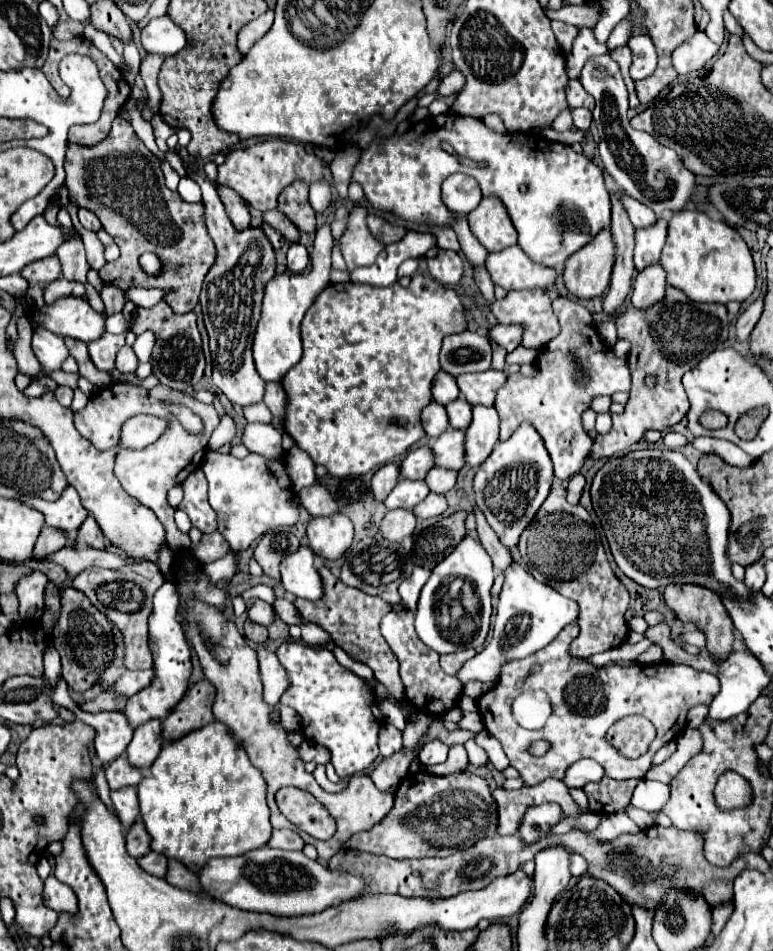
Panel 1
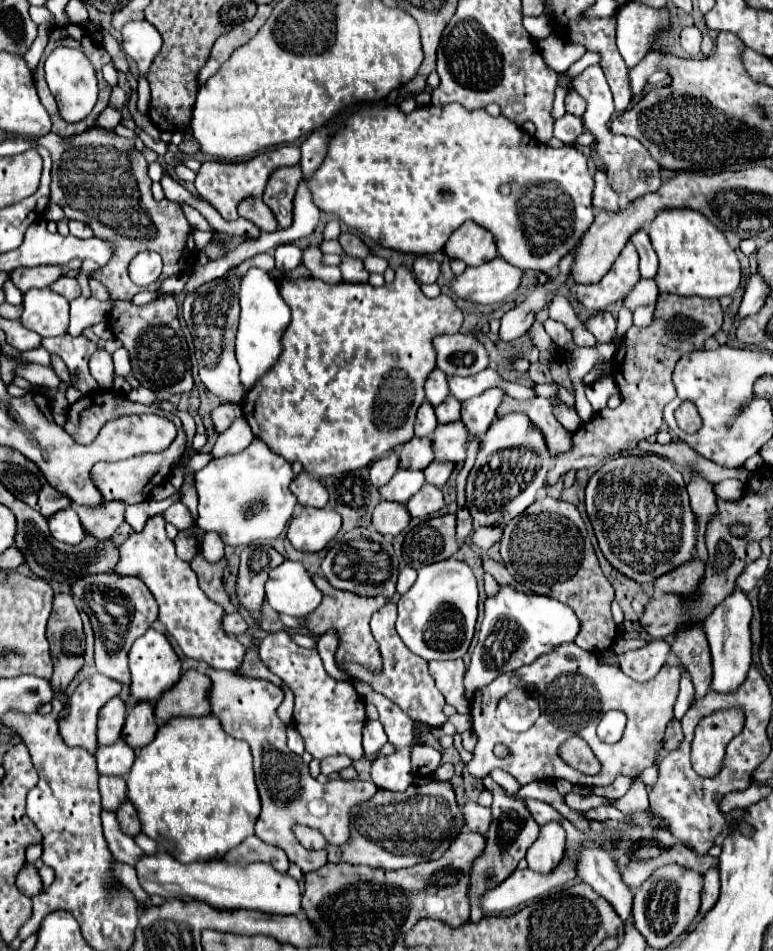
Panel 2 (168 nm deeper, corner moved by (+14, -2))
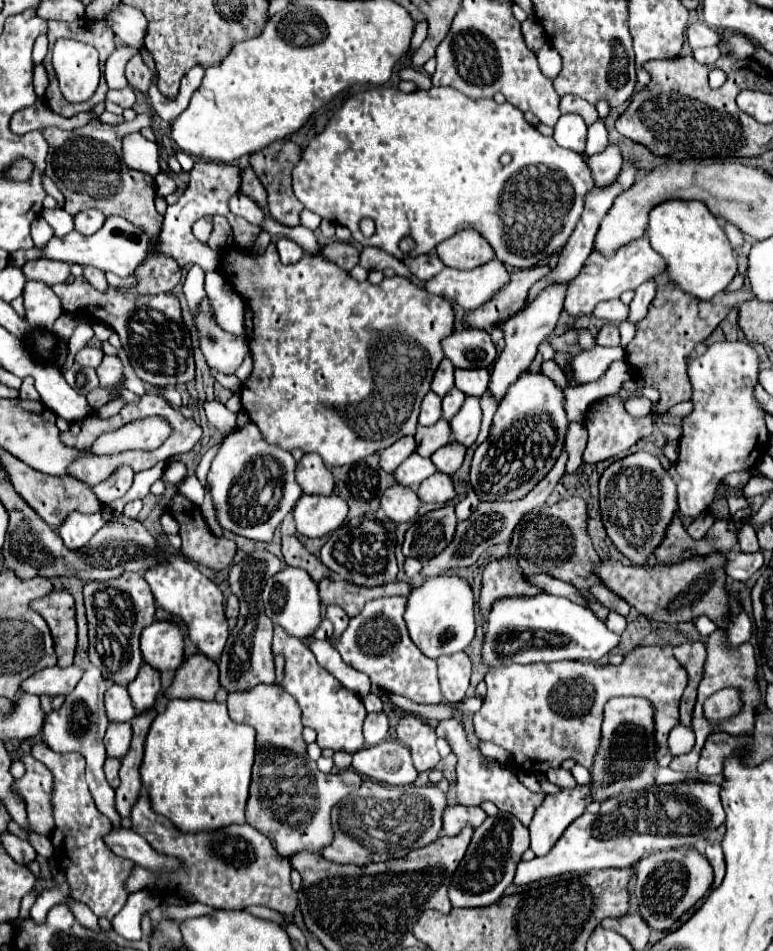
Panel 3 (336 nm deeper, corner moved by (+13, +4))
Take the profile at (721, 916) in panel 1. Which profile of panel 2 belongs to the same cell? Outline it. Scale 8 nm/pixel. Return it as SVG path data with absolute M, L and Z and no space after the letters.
M710 867L704 873L704 891L702 891L702 907L700 913L708 913L716 901L718 901L718 893L720 893L720 879L718 879L718 869Z

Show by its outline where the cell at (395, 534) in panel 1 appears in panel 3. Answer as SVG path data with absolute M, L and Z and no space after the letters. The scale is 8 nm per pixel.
M393 485L381 497L381 509L393 523L411 521L419 509L421 501L415 497L415 491L409 487Z

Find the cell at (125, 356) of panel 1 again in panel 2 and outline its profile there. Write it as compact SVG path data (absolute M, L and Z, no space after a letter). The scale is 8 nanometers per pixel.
M98 349L90 359L90 373L98 381L100 387L110 389L114 383L114 371L112 371L112 355L106 349Z

